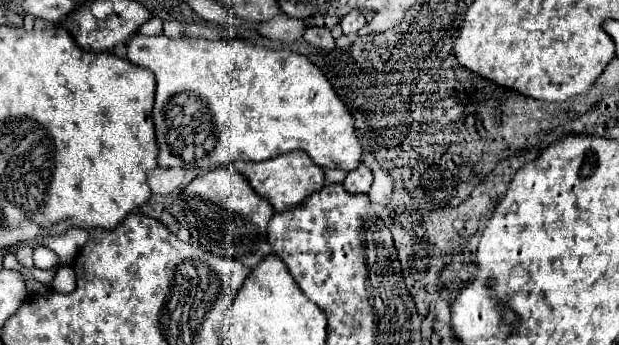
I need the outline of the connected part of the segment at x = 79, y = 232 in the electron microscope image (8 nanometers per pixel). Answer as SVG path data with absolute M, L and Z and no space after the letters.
M71 227L69 231L61 233L61 235L49 235L43 233L43 237L39 239L39 243L43 247L49 247L51 251L55 251L61 259L59 265L63 265L65 261L71 261L75 257L75 253L85 245L89 237L89 231L83 227Z

